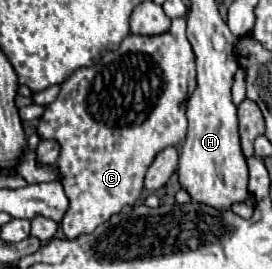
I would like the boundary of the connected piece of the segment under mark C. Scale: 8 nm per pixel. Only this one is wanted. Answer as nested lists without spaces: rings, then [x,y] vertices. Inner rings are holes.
[[[175,18],[171,28],[159,36],[127,34],[117,50],[107,52],[91,68],[79,68],[61,84],[59,96],[45,106],[37,134],[41,140],[55,140],[61,148],[57,170],[69,198],[69,210],[61,222],[67,238],[91,234],[99,224],[119,214],[123,206],[133,206],[139,200],[143,176],[153,158],[163,148],[179,146],[185,140],[187,118],[183,106],[191,90],[195,90],[195,56],[185,36],[185,18]]]

